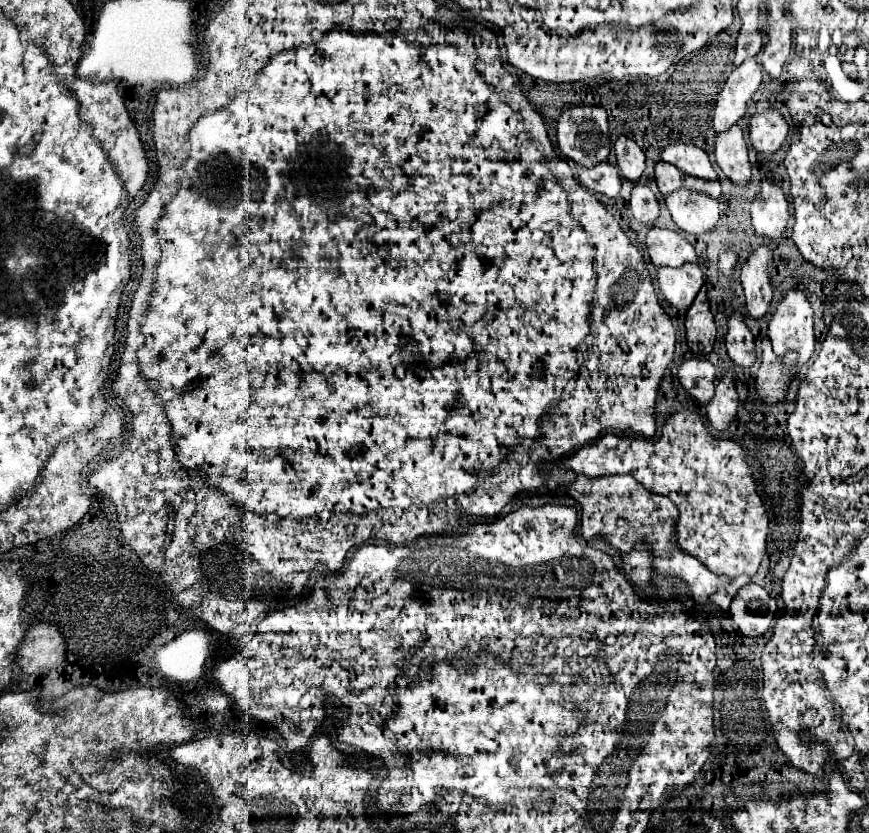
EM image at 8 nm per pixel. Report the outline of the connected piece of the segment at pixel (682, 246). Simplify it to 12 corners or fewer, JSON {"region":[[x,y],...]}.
{"region":[[649,228],[655,266],[697,262],[693,244],[675,230]]}

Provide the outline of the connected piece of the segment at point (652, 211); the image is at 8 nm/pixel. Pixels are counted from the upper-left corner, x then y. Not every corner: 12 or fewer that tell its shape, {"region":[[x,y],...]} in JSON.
{"region":[[637,184],[629,206],[633,216],[653,226],[659,200],[651,188]]}

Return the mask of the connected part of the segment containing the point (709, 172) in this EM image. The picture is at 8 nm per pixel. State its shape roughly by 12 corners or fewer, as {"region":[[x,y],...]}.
{"region":[[671,142],[661,158],[683,172],[717,178],[707,152],[685,142]]}

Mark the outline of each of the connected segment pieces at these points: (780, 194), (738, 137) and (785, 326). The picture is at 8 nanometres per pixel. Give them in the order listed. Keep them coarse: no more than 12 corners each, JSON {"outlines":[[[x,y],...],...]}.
{"outlines":[[[761,180],[751,202],[757,234],[777,240],[787,230],[783,184]],[[739,124],[715,138],[715,160],[731,182],[751,180]],[[803,290],[785,292],[767,334],[777,358],[813,356],[813,308]]]}

